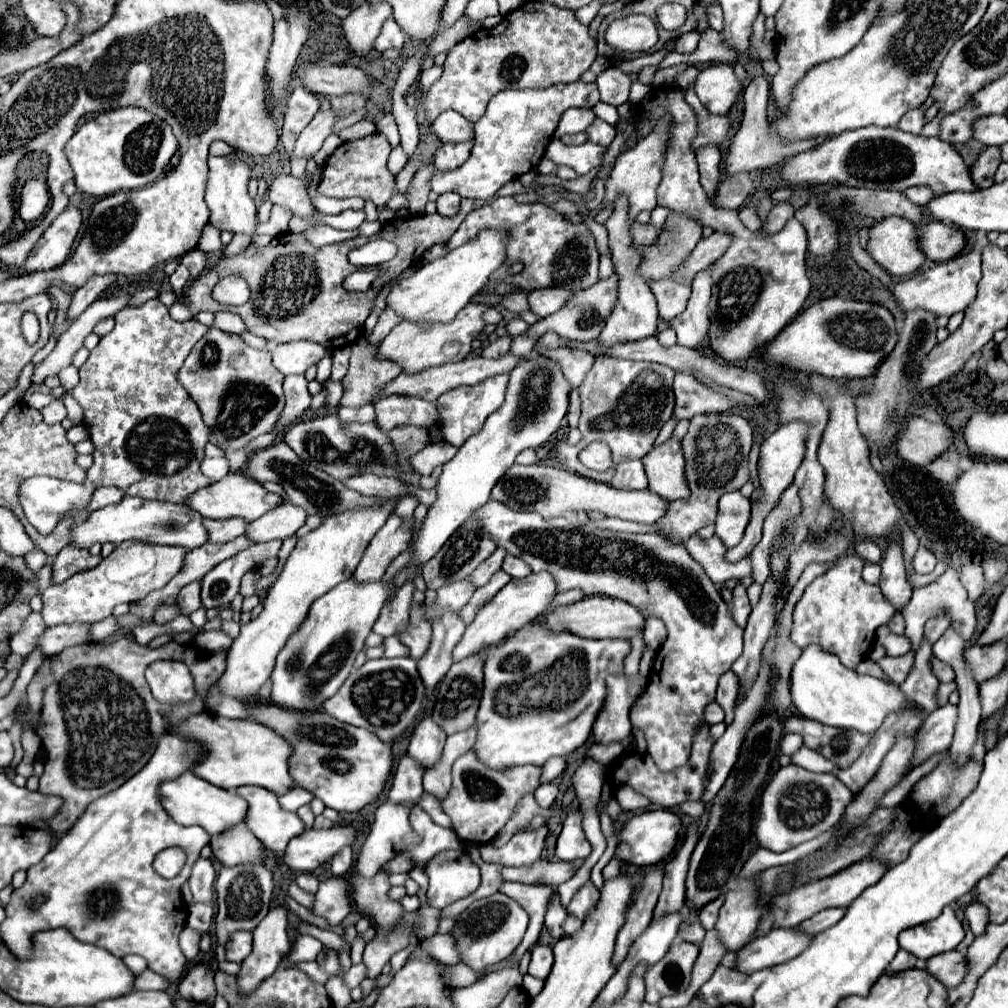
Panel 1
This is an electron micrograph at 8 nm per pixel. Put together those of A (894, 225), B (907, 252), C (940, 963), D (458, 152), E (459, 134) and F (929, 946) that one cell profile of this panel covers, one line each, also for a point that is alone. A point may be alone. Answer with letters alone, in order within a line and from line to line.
A B
C
D
E
F

